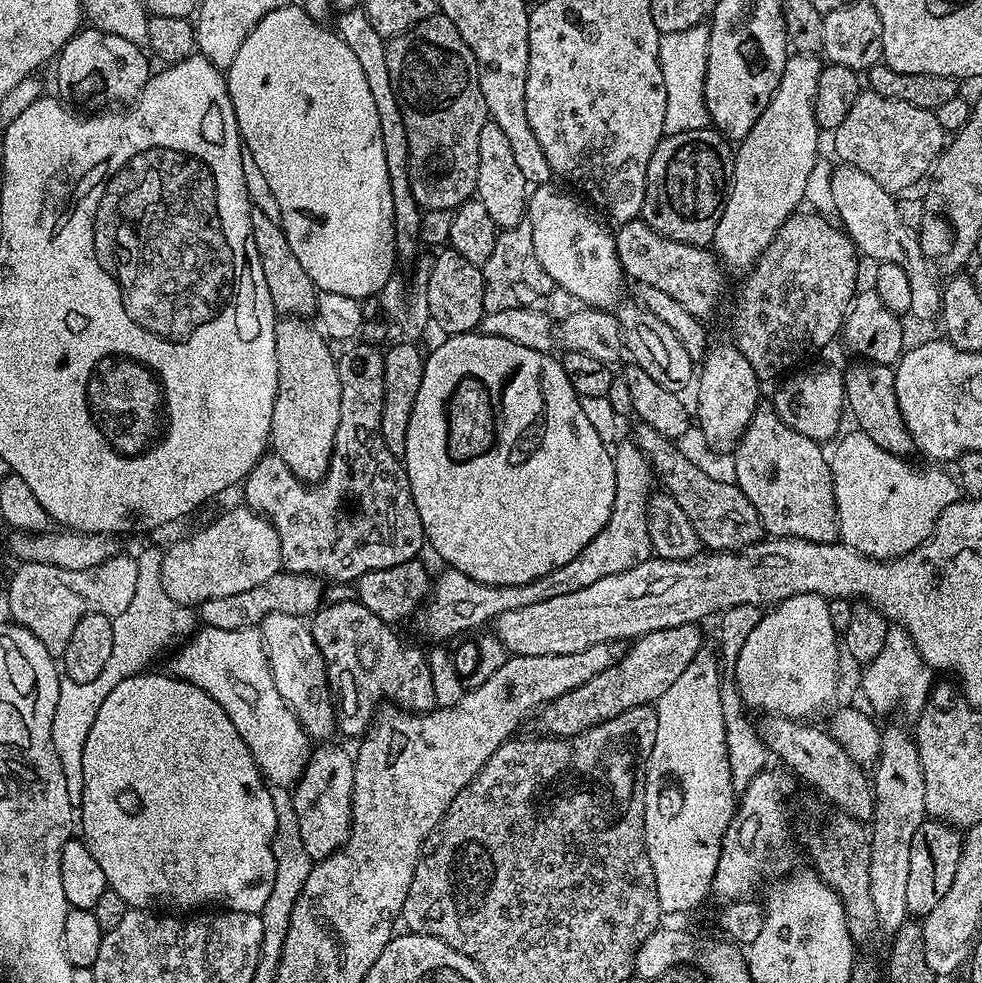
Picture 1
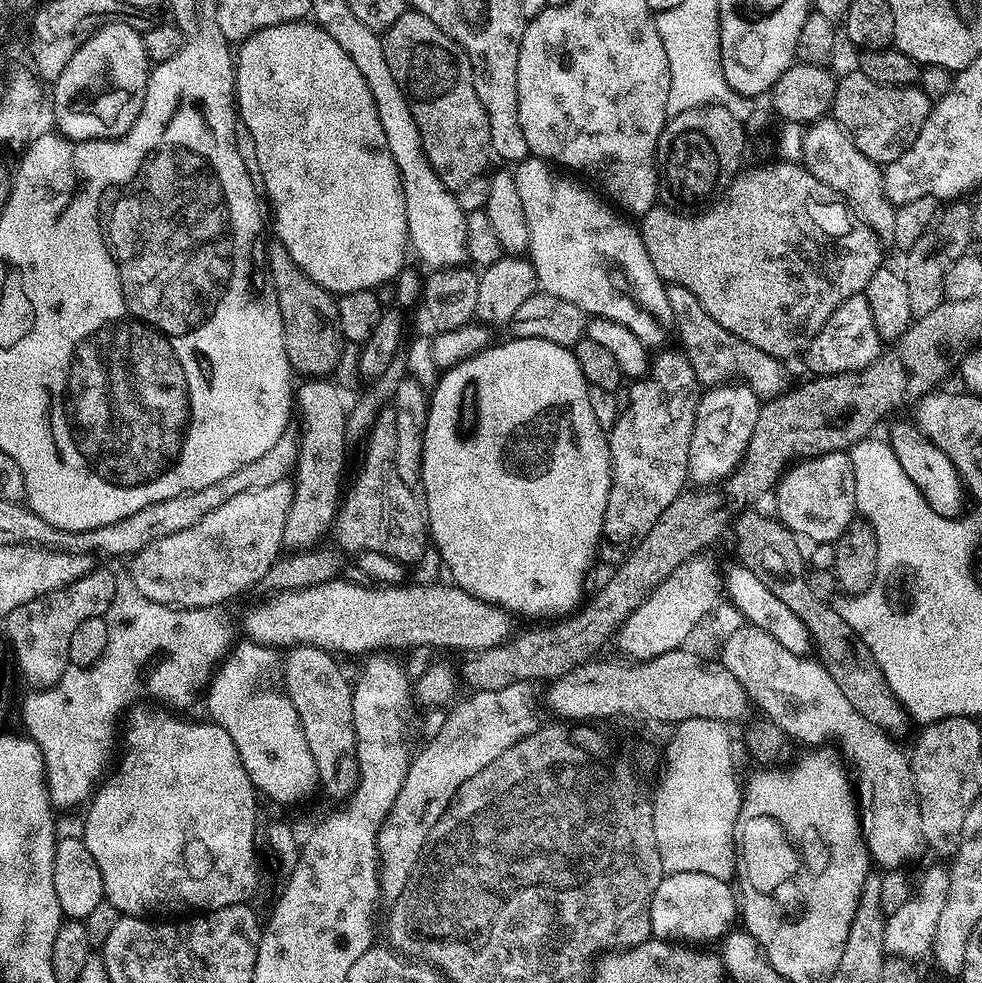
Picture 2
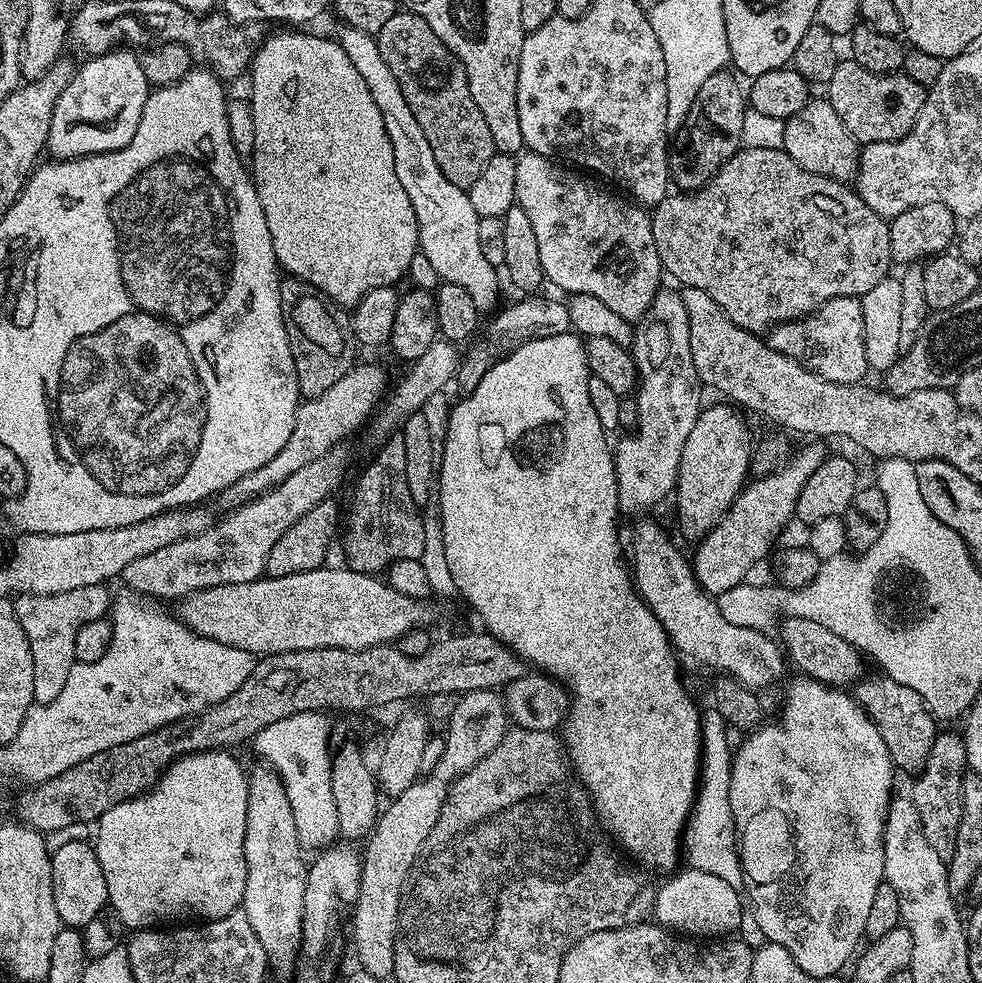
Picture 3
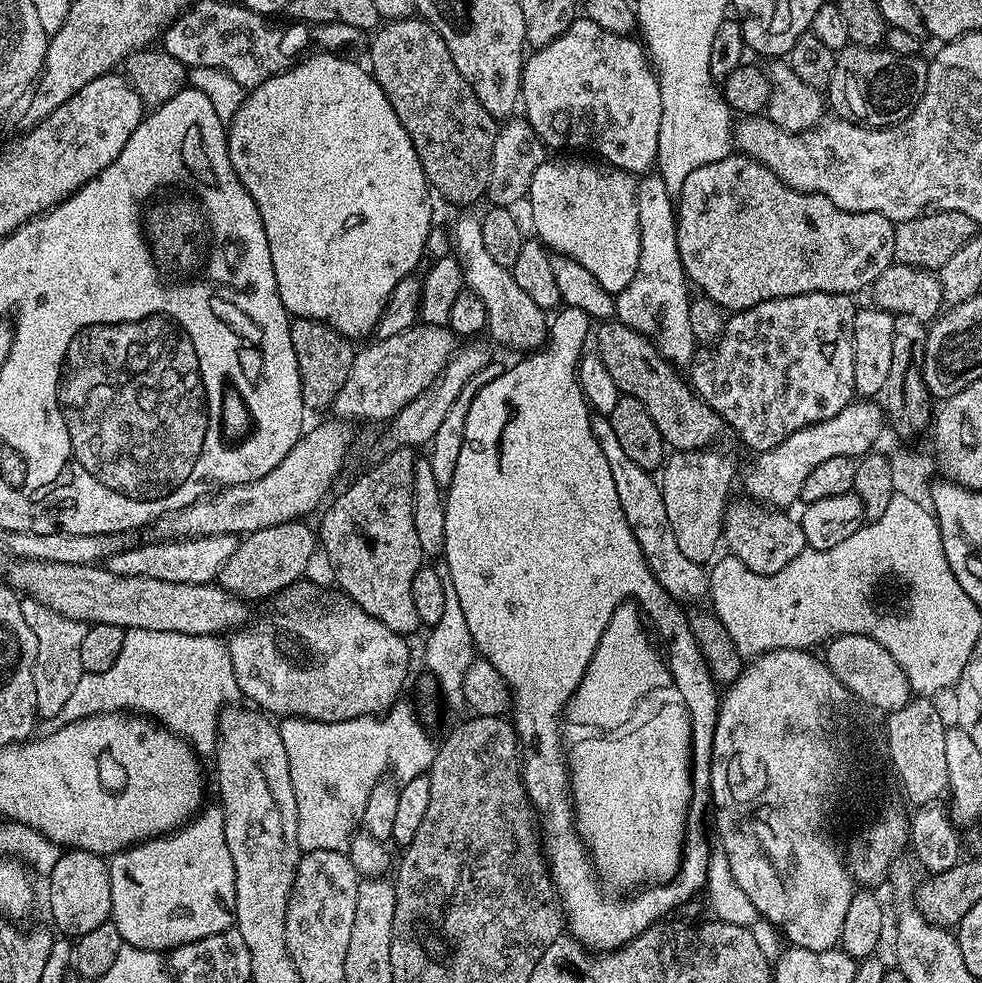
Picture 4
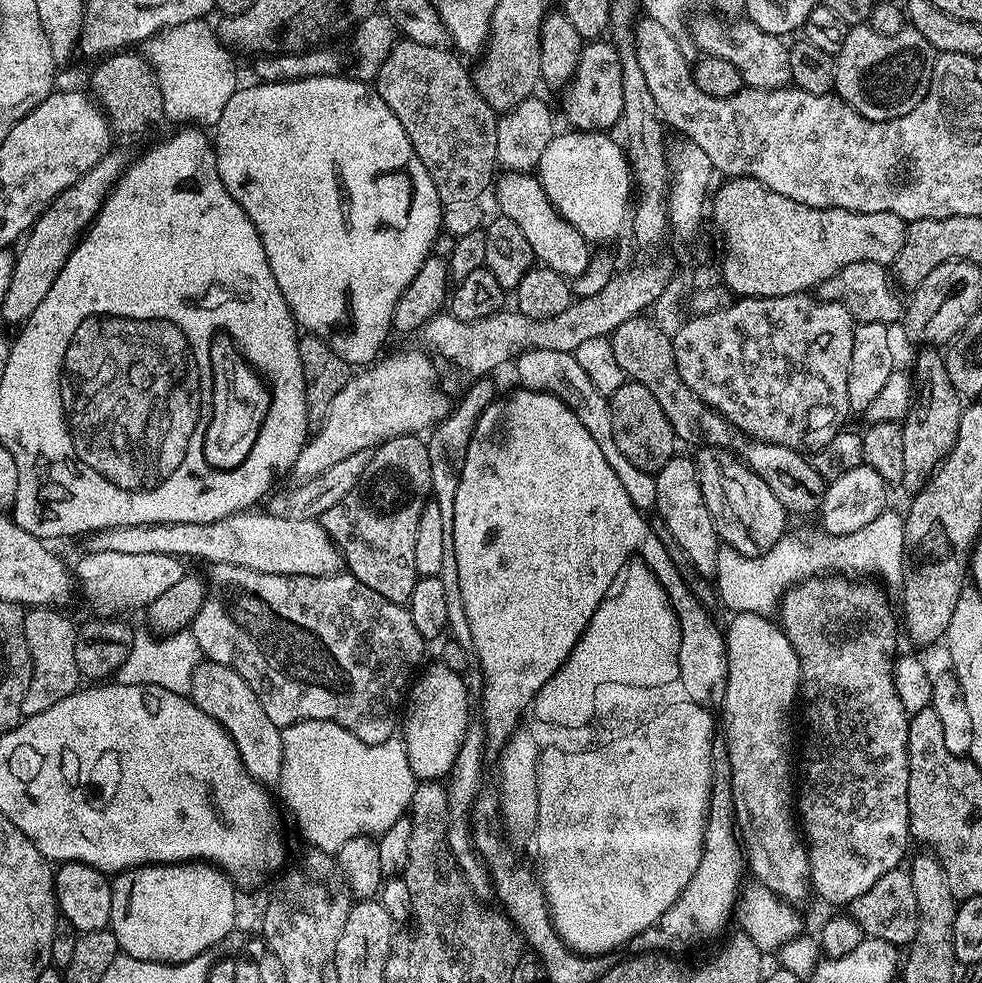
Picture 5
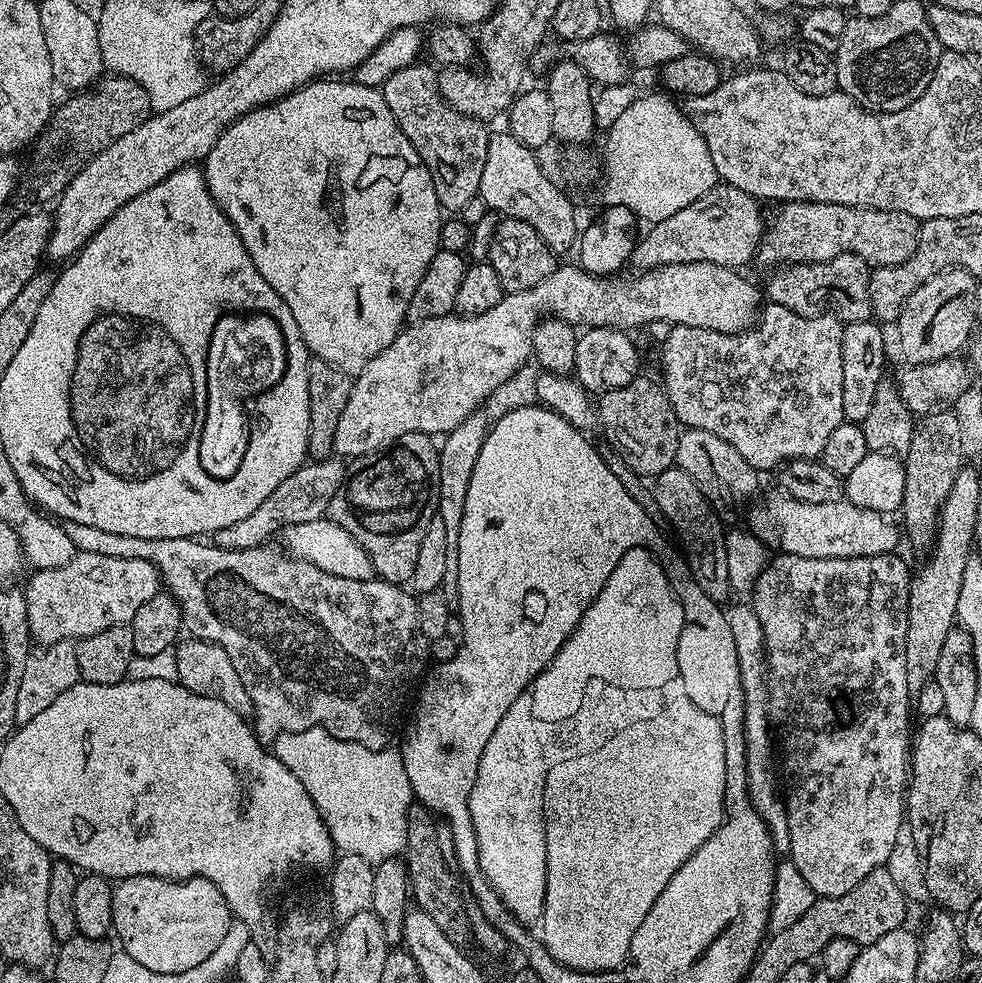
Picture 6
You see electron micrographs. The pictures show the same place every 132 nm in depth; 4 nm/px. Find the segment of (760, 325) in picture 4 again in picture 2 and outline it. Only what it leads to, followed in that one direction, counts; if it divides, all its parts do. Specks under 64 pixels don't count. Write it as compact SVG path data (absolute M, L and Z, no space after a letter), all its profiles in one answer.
M863 294L846 298L838 310L826 322L811 344L806 349L808 364L813 368L816 376L833 376L839 372L857 372L870 362L874 362L882 351L882 341L878 326L870 314L870 302L866 302Z

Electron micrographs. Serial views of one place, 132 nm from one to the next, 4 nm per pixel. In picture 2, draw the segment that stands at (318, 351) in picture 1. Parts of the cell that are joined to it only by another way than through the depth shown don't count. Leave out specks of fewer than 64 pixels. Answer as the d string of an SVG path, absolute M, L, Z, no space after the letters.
M308 378L305 384L295 389L294 412L300 416L300 432L298 431L298 447L294 467L294 483L292 485L292 505L286 518L284 531L284 548L288 550L308 550L321 543L324 531L333 527L336 519L338 501L342 496L340 479L344 476L344 443L350 436L349 405L344 405L344 392L332 381L332 378Z

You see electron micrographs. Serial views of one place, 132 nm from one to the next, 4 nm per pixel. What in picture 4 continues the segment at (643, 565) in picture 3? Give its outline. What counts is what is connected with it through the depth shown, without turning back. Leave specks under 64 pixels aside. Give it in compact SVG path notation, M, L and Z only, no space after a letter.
M593 415L592 429L594 438L598 438L598 446L602 446L602 454L606 454L606 462L610 462L610 474L614 474L614 487L618 490L618 502L622 502L622 514L626 514L626 522L630 522L634 538L654 578L658 578L660 585L678 601L703 601L708 594L708 572L682 554L678 541L674 539L674 529L670 527L670 517L666 514L666 502L662 502L657 477L626 458L607 415Z

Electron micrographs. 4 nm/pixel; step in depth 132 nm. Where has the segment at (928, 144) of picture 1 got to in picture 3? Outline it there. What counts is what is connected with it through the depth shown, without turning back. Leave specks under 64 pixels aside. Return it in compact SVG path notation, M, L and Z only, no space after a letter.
M851 58L841 59L834 70L834 78L826 86L826 99L834 106L838 118L846 126L846 130L861 145L874 142L890 142L900 140L914 126L918 114L924 105L926 88L916 81L912 81L905 74L874 74L862 66L858 66Z

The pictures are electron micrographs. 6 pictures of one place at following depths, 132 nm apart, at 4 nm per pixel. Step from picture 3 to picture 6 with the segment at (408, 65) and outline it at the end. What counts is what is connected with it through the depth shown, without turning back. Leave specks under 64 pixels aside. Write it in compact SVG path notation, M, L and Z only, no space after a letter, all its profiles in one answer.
M417 62L390 74L382 91L386 106L390 106L390 114L394 114L402 134L410 138L426 170L430 170L441 209L448 211L449 208L450 213L456 214L480 195L490 128L485 121L475 120L449 106L440 93L437 69L431 63L424 63Z

